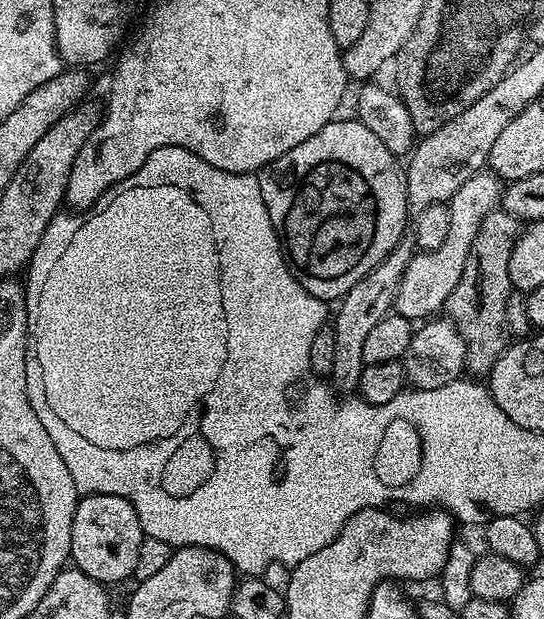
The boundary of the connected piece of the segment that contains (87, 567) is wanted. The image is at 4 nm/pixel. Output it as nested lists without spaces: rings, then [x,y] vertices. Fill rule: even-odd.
[[[91,492],[79,499],[72,518],[70,560],[73,567],[103,586],[118,584],[126,579],[129,581],[136,570],[136,558],[143,539],[140,518],[127,500],[112,494]]]

